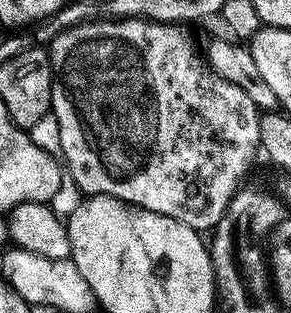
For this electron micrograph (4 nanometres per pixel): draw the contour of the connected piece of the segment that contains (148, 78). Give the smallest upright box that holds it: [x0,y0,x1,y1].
[49,24,260,231]

